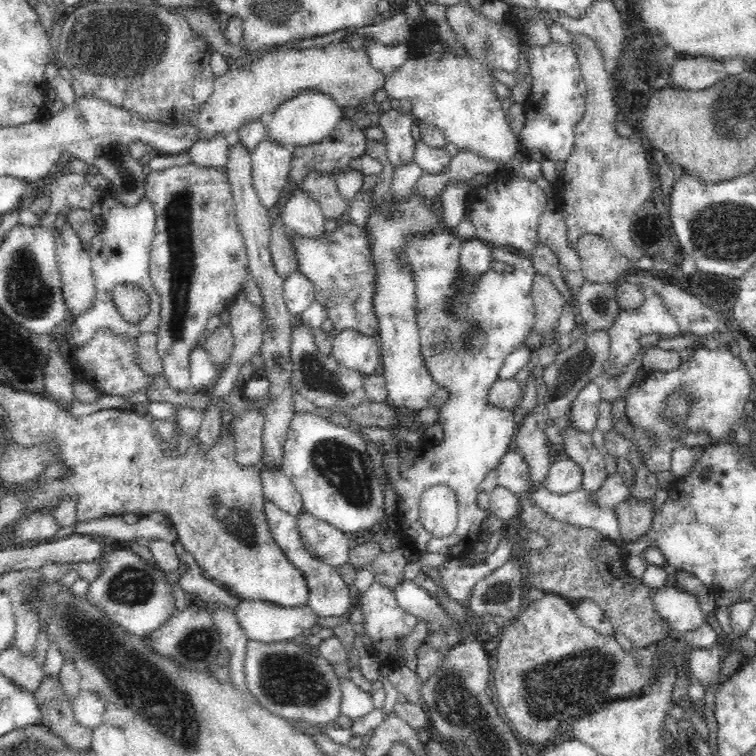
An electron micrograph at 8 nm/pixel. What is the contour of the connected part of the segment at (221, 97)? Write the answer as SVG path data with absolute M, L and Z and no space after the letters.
M328 44L324 48L308 48L308 50L280 50L266 53L258 59L246 63L246 70L236 70L230 67L224 75L215 77L214 92L207 102L202 104L202 110L196 118L180 121L196 125L200 129L198 139L212 138L216 134L233 138L237 129L246 119L261 117L262 114L273 113L285 100L290 100L302 91L317 90L334 99L341 108L354 108L372 101L379 88L383 88L386 76L376 70L371 64L368 49L365 47L348 48L342 44Z

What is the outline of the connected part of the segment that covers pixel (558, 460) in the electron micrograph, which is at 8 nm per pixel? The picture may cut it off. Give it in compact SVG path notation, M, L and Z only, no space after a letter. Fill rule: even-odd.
M555 455L548 472L544 486L554 494L568 494L582 486L583 468L561 455Z

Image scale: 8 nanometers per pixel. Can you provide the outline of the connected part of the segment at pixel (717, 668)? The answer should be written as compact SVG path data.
M716 644L710 649L693 649L689 655L691 676L700 681L704 691L720 687L721 664L724 660L723 646Z

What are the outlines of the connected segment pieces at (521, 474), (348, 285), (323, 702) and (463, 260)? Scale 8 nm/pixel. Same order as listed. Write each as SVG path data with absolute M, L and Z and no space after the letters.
M515 447L502 456L497 466L497 484L512 491L519 499L527 489L528 464Z
M347 218L340 221L334 232L326 232L322 238L301 238L290 232L296 248L299 270L315 286L315 300L327 309L327 318L334 325L334 330L358 329L362 333L374 336L378 332L379 316L374 312L376 284L378 273L372 260L372 248L365 227L351 224Z
M248 640L245 653L249 693L270 713L321 727L334 724L340 716L340 678L334 673L334 665L312 649L290 640L272 643Z
M478 238L462 239L459 263L462 264L462 273L466 281L478 273L490 270L490 262L493 260L491 250L491 246Z

